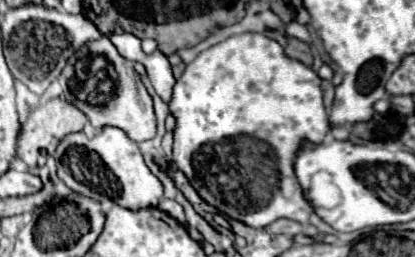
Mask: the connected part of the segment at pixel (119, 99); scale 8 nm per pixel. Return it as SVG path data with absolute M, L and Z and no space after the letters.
M103 36L79 48L67 60L67 66L63 68L59 82L65 86L63 88L65 98L81 112L85 112L95 130L101 130L105 126L115 126L121 128L135 142L145 142L155 138L157 120L155 120L153 100L147 88L143 86L139 74L133 70L133 62L123 58L109 38Z

